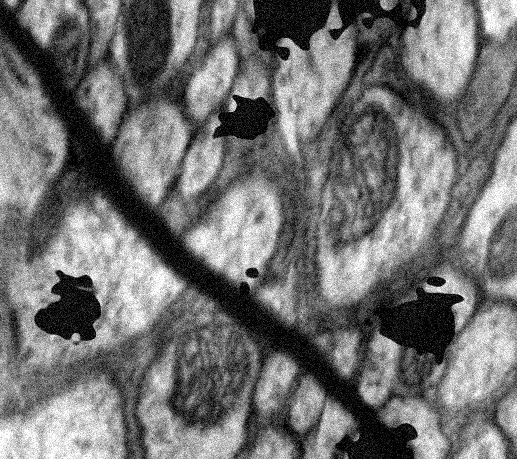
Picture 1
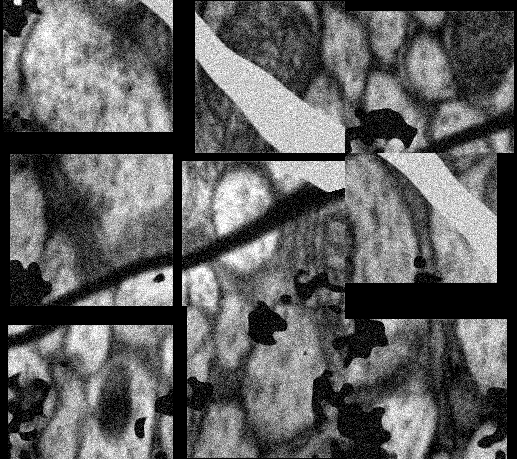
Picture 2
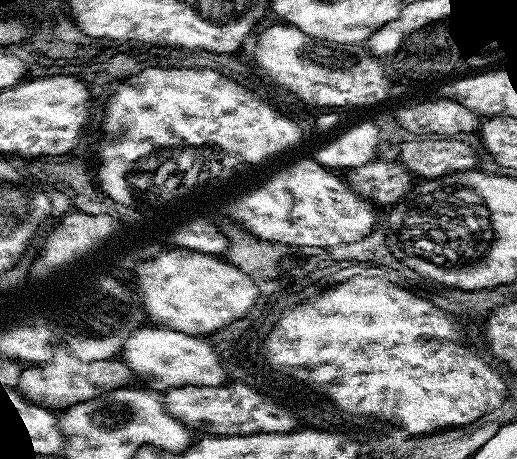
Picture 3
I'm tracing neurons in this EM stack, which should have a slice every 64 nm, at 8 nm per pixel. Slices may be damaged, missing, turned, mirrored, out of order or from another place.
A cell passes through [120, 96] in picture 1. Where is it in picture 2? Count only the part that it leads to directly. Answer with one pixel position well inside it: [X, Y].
[88, 347]

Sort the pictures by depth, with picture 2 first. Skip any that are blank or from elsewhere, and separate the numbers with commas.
2, 3, 1

